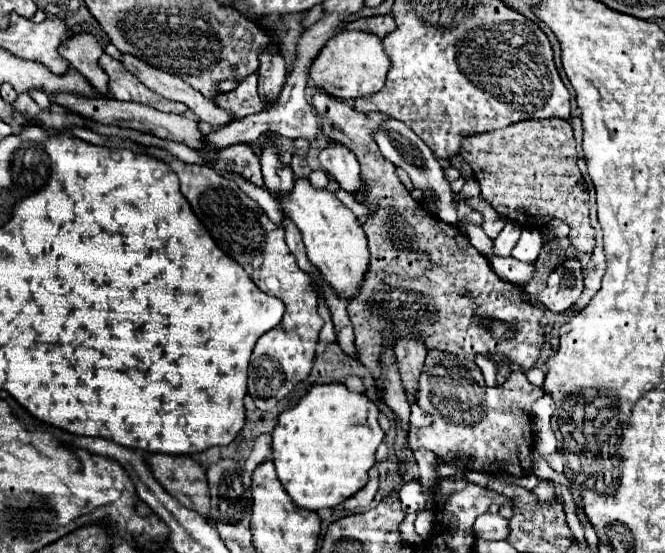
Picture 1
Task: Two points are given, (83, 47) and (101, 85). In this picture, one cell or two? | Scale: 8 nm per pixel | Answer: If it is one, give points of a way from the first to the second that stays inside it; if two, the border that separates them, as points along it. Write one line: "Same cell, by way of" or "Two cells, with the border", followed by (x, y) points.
Same cell, by way of (92, 66)

